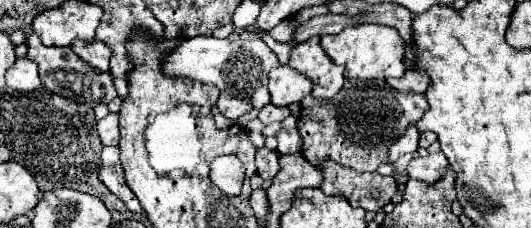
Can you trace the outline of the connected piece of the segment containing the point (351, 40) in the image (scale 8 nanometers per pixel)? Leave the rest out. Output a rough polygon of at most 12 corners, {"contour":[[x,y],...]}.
{"contour":[[387,25],[321,37],[347,79],[401,77],[403,39]]}

